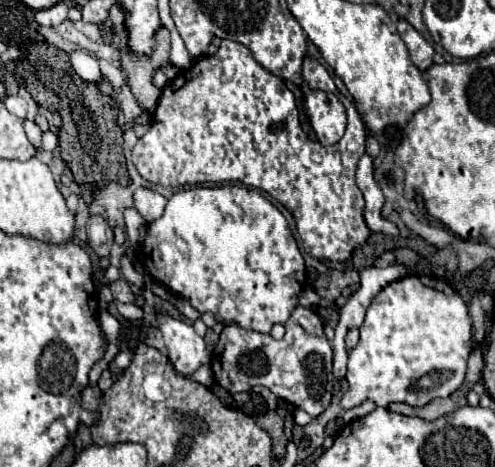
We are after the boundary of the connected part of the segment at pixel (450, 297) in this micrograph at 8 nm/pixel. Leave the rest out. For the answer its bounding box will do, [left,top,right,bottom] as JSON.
[340,275,472,410]

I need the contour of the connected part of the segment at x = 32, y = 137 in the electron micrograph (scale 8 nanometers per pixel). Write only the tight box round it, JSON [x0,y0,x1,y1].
[24,120,42,146]

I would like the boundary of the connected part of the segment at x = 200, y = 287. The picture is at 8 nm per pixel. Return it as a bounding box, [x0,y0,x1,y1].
[140,186,304,334]

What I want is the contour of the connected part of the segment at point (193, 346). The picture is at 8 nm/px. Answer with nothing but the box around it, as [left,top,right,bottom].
[158,316,210,376]

